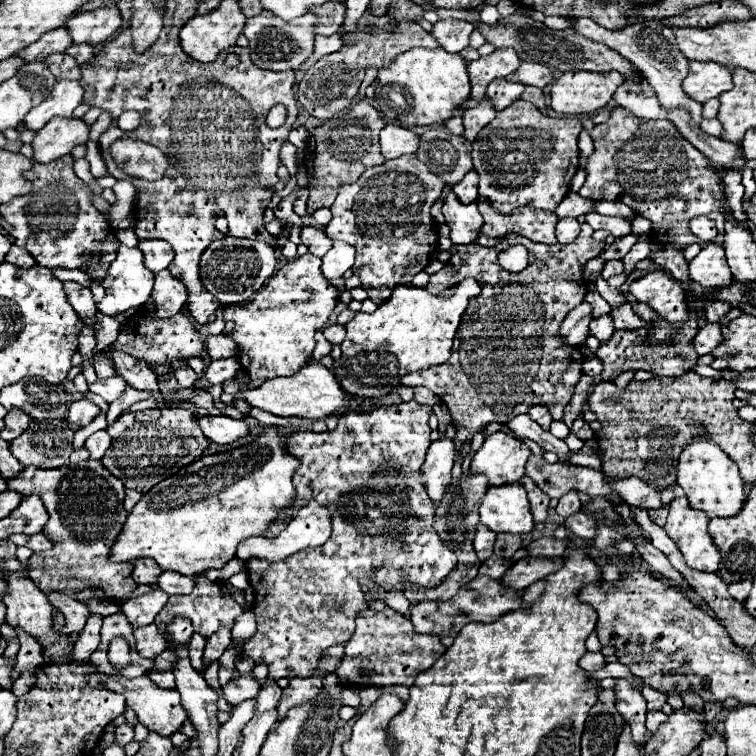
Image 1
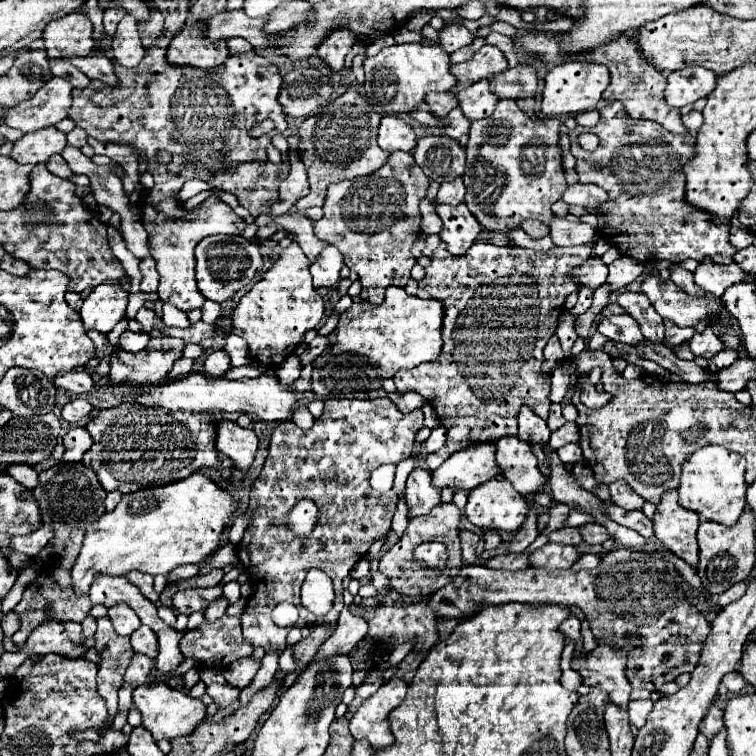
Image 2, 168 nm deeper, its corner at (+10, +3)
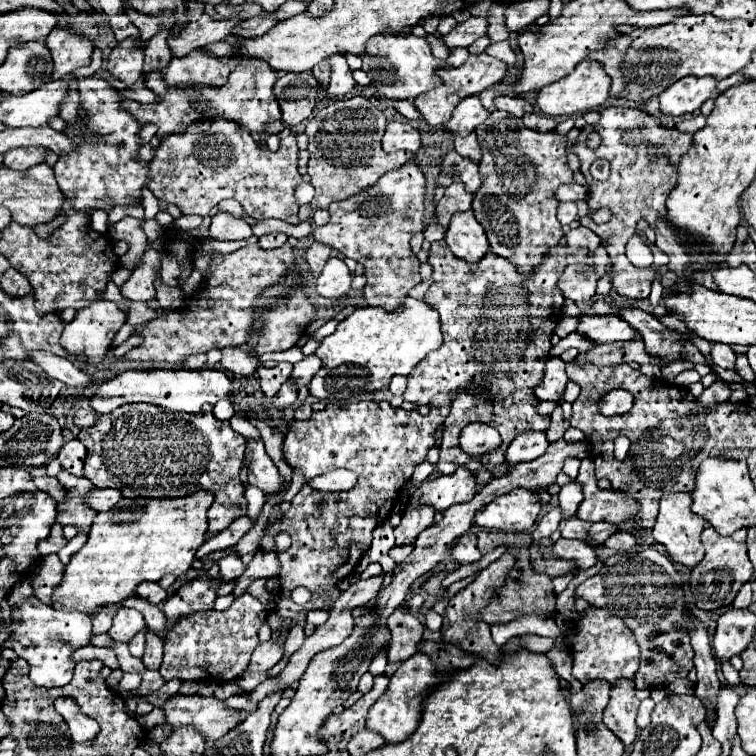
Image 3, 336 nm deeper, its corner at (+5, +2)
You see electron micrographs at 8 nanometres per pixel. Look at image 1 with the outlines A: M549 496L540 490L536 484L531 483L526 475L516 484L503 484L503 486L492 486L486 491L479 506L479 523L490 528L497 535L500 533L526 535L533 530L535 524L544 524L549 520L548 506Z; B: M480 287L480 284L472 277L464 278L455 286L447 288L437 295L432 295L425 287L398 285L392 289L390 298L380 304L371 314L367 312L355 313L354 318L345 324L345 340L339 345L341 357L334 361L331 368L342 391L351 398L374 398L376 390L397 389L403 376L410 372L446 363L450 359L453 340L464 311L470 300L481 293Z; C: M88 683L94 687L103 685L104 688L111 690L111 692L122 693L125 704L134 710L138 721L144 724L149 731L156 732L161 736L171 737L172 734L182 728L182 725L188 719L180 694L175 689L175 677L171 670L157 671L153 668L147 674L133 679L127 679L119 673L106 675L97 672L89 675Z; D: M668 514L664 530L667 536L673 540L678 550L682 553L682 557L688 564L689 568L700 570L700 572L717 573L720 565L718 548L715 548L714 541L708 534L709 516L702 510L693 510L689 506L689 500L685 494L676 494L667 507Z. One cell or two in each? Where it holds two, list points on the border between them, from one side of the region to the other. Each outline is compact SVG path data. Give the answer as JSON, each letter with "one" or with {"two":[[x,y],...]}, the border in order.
{"A":{"two":[[520,483],[526,492],[532,519],[535,523]]},"B":"one","C":{"two":[[147,674],[160,687],[174,689]]},"D":"one"}

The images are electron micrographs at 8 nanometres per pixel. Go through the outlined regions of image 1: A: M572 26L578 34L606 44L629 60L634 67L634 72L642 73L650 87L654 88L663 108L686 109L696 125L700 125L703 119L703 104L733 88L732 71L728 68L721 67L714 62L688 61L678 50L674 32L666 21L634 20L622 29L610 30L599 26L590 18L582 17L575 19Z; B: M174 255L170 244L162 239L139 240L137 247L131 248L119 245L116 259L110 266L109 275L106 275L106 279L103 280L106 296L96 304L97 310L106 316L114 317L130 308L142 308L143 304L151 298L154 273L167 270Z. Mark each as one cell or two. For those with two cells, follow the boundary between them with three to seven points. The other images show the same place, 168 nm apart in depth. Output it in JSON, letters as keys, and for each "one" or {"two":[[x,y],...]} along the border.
{"A":{"two":[[689,61],[686,74],[681,82],[681,89],[691,99],[702,104]]},"B":{"two":[[137,246],[141,252],[143,263],[153,273]]}}

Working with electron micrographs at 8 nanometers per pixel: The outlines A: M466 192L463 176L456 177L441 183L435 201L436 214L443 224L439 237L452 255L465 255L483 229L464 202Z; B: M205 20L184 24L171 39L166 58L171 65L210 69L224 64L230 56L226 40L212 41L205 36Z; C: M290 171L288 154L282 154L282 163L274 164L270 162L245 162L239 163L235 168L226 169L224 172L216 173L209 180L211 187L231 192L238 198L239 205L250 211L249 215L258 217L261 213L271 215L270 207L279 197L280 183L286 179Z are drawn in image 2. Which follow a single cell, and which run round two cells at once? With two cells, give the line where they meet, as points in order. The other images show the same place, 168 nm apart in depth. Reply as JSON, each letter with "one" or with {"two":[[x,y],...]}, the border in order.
{"A":{"two":[[463,202],[453,205],[446,203],[435,204]]},"B":"one","C":"one"}

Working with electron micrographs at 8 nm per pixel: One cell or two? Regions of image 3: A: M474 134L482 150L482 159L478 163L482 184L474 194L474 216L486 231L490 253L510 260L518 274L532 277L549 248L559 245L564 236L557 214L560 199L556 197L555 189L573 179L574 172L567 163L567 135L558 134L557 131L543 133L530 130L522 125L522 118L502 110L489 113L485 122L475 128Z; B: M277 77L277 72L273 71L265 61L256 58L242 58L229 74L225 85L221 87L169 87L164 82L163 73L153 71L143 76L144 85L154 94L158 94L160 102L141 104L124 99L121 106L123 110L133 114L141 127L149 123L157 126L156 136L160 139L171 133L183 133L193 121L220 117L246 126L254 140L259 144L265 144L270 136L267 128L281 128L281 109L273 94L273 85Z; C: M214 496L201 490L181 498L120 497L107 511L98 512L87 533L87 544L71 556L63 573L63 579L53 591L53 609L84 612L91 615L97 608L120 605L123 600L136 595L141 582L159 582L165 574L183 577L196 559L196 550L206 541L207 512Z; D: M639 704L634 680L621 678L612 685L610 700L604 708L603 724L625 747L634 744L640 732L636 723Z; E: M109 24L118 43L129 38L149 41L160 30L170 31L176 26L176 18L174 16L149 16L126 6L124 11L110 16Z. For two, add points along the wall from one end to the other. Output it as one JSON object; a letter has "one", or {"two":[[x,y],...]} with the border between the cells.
{"A":"one","B":"one","C":"one","D":"one","E":{"two":[[124,10],[130,21],[138,29],[140,39]]}}

